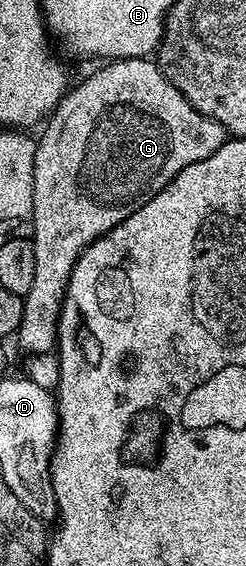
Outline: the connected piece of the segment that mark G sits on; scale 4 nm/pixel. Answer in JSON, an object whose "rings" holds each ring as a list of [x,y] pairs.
{"rings":[[[150,57],[116,58],[100,66],[103,67],[93,71],[80,86],[75,87],[74,85],[63,95],[62,101],[55,107],[51,117],[46,119],[45,125],[42,127],[42,130],[44,129],[43,135],[38,135],[37,138],[35,159],[33,160],[33,228],[29,235],[33,244],[33,260],[37,260],[37,268],[35,268],[33,284],[29,287],[29,292],[23,295],[25,316],[21,316],[17,335],[20,348],[28,350],[28,355],[31,356],[50,354],[56,349],[59,341],[59,317],[67,295],[69,276],[73,272],[81,252],[85,252],[85,248],[89,248],[89,244],[93,244],[101,236],[105,236],[114,226],[121,224],[121,220],[133,216],[133,212],[137,212],[137,208],[141,208],[149,200],[153,200],[153,196],[157,196],[157,192],[161,192],[161,188],[165,188],[165,184],[174,180],[177,172],[189,168],[189,164],[197,164],[201,160],[213,156],[213,152],[217,152],[217,148],[221,148],[229,138],[224,126],[217,124],[217,120],[209,120],[209,116],[197,112],[197,108],[193,108],[193,104],[189,104],[189,100],[185,100],[185,96],[181,96],[179,89],[159,70],[158,61],[152,60]]]}

